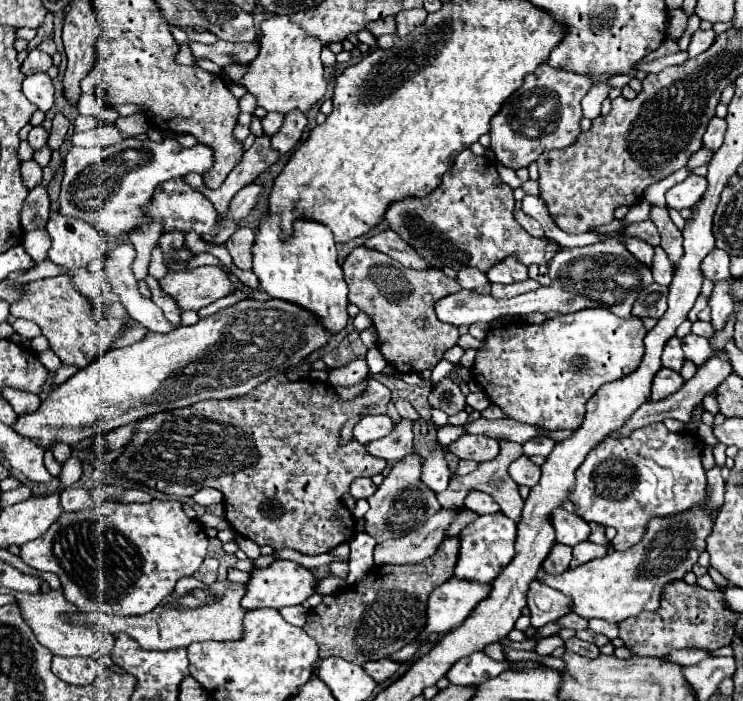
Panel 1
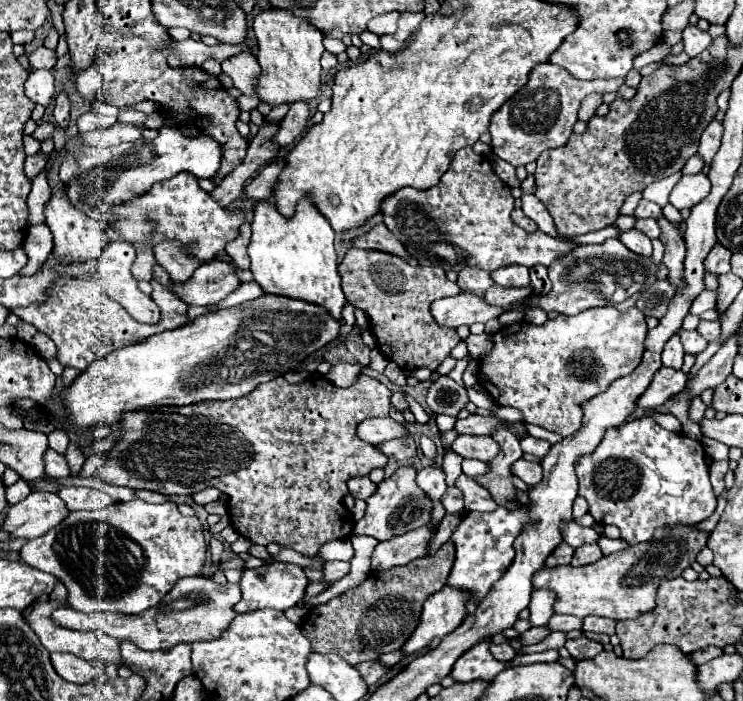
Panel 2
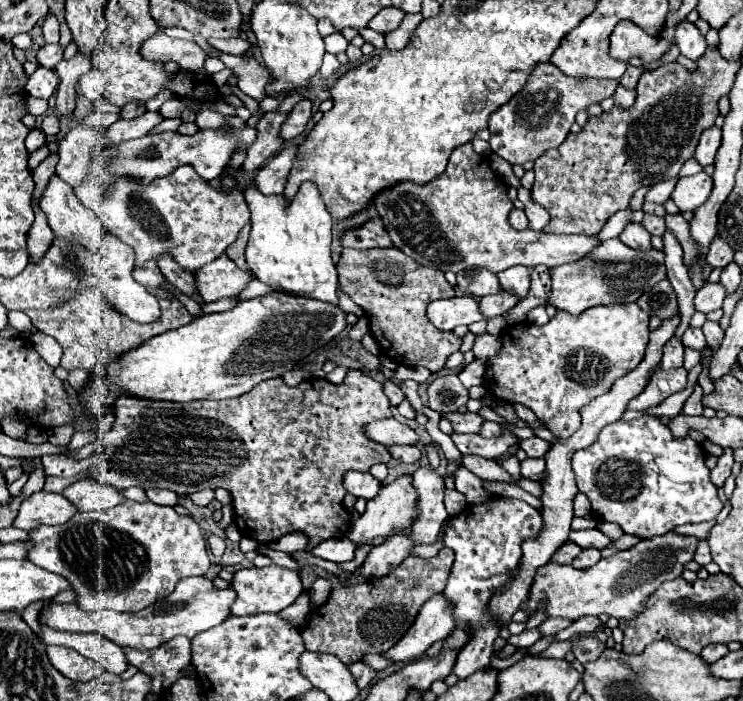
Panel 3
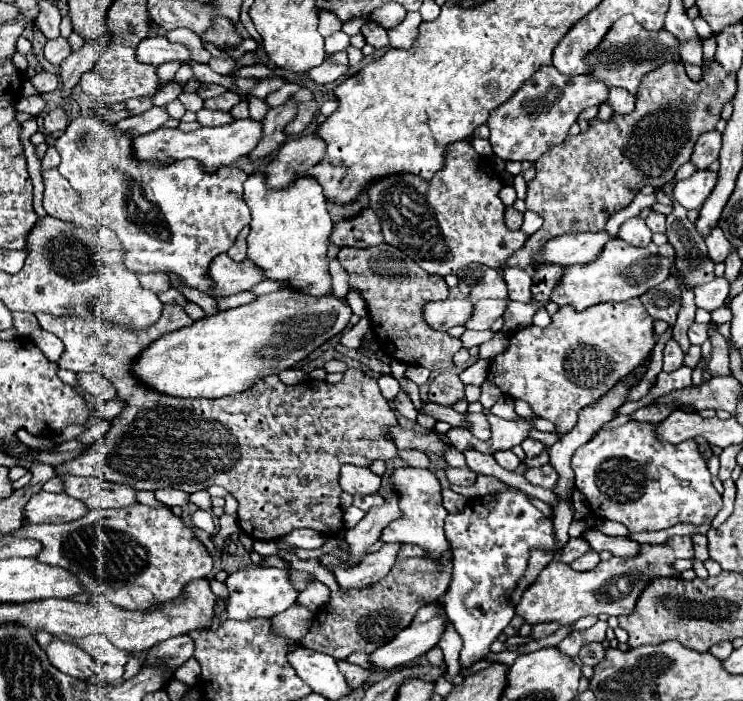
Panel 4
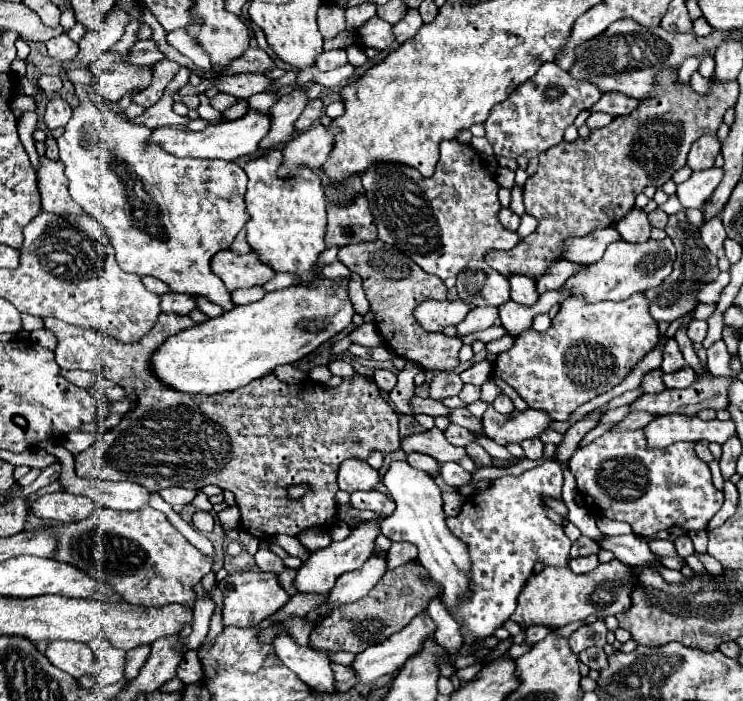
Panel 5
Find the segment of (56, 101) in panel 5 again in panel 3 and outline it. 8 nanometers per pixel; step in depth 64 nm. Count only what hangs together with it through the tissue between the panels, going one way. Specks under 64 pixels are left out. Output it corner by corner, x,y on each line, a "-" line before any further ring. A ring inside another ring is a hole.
56,114
46,116
44,122
42,122
42,132
44,132
46,136
58,134
58,132
60,132
60,116
56,116

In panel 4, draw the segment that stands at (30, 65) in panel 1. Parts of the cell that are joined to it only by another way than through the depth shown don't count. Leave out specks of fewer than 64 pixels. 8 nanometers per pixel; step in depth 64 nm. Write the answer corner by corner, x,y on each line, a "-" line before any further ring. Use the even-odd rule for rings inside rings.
58,36
56,40
48,40
46,46
44,46
44,56
48,62
52,64
60,64
64,58
68,58
72,54
72,48
68,44
66,38

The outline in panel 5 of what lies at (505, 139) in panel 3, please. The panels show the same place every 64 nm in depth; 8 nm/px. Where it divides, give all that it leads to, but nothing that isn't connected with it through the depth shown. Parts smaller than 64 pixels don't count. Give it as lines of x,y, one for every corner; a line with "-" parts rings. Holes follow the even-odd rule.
544,62
530,80
526,80
524,84
520,84
512,92
512,96
508,96
506,102
496,104
496,108
492,108
488,120
484,122
486,140
492,144
496,156
506,156
506,158
518,158
518,156
532,158
532,156
538,156
540,152
544,152
544,150
560,144
562,136
564,136
564,130
574,122
574,118
582,110
588,110
592,104
596,104
600,100
600,96
602,96
602,92
594,84
574,80
556,62

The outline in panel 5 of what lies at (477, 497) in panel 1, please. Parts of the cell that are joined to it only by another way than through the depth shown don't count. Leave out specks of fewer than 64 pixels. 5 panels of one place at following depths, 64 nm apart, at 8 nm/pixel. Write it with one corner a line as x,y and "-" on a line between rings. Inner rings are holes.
446,462
446,464
442,464
440,474
442,474
444,482
446,482
448,486
454,486
454,488
464,486
464,484
470,480
470,474
468,474
458,462

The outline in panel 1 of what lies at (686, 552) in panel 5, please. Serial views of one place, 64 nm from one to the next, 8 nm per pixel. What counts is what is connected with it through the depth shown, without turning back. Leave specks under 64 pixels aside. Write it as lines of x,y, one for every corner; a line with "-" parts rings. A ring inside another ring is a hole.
714,466
708,470
708,504
704,508
692,508
678,516
654,518
648,524
644,540
636,546
618,552
612,550
604,558
592,560
578,568
568,568
558,576
546,574
538,578
542,584
548,584
572,600
572,612
582,618
604,618
608,622
622,622
630,616
636,616
646,610
656,610
660,606
660,594
666,582
684,578
688,570
696,564
700,552
706,548
706,538
712,530
710,512
716,510
724,500
724,478
722,468

